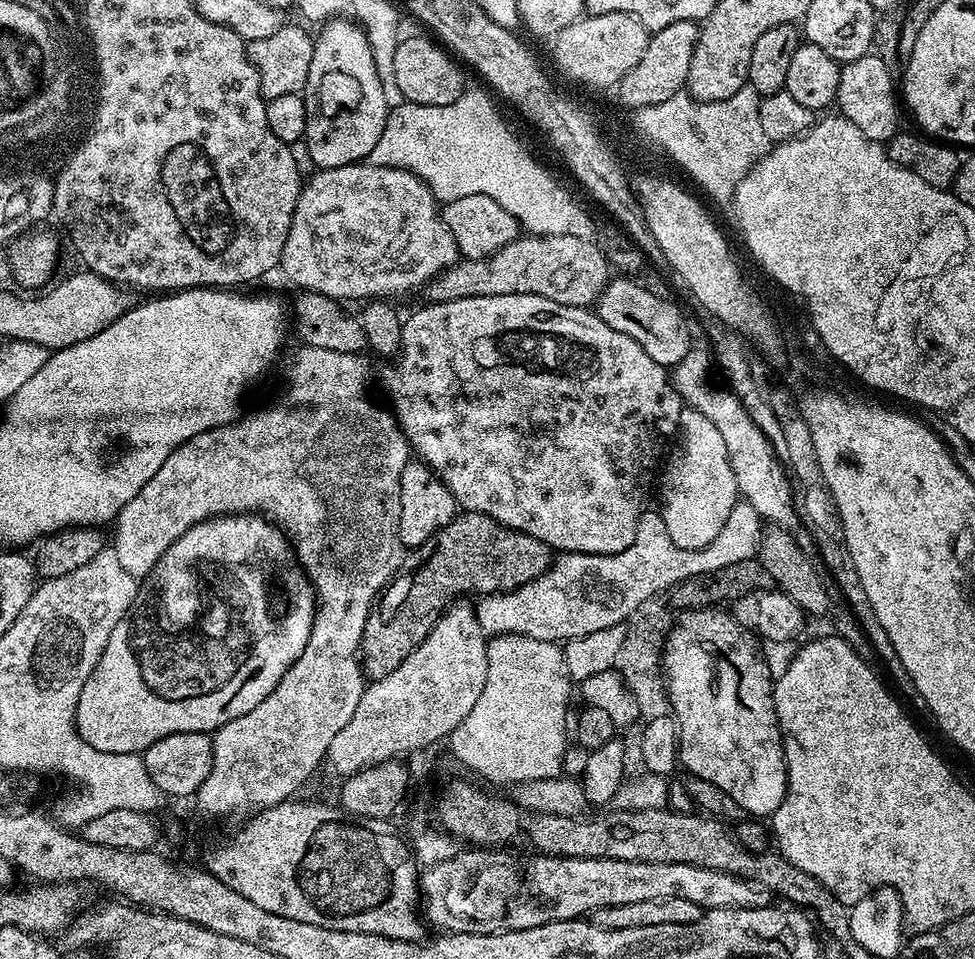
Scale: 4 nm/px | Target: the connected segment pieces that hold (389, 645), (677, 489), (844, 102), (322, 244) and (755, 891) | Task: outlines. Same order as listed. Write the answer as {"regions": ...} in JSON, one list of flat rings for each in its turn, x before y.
{"regions":[[[477,512,457,515,456,519,436,533,431,548,432,553,429,554,428,561,413,576,397,575,380,593,378,603,368,614,358,655,362,671,369,681,382,679,392,670,398,669,429,634,441,613,457,598,463,597,460,596,463,592,476,592,477,597,490,596,493,592,513,592,526,582,539,578,554,559,553,549,549,548,546,542,538,542,538,538,504,528,498,521]],[[687,406,681,407,679,440,676,453,667,457,658,476,658,511,666,522,666,530,674,546,698,550,707,548,710,542,714,542,714,538,718,538,718,530,726,526,730,510,734,510,738,503,736,475,726,454,722,430,718,430,718,426,714,426,714,422,706,418,706,414]],[[869,54,854,62,843,65,840,70,838,94,834,104,839,115,845,116,866,138,887,142,896,135,896,100,898,104,898,88,892,85,893,69,882,58]],[[361,162,359,164,347,164,337,168,321,168,313,171,313,176,307,177,306,183,300,189,300,197,294,206,294,216,290,222,290,232,286,234,286,246,282,246,282,254,278,265,279,271,284,271,284,276,292,284,297,284,297,289,305,292,317,292,328,296,334,301,360,300,367,302,373,298,393,298,392,296,404,296,407,292,416,292,435,280,439,272,457,263,458,253,454,238,446,230,442,219,438,201,432,195,432,191,414,174,410,174,401,168,389,168,387,163,372,164,373,162]],[[472,846,457,851,449,860,425,867,419,873,418,883,427,923,437,924,445,933,489,936,530,930,559,920,576,922,606,906,626,906,626,902,647,902,654,898,686,898,702,910,766,908,774,900,766,886,706,866,543,854,515,856,508,851,512,850]]]}

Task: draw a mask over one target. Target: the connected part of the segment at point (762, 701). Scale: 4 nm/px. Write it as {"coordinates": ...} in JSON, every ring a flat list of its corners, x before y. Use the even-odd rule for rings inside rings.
{"coordinates":[[694,608,688,611,681,611,672,621,672,625,666,632,662,641,662,675,664,687,667,689,668,700,671,704,671,715,674,717,676,726,679,729,679,763,684,766,687,775,697,776,705,779,706,782,712,782,714,786,724,790,734,798,738,806,744,813,752,818,768,818,773,812,782,806,782,798,786,794,788,785,788,771,784,761,784,742,780,739,780,723,776,717,776,707,772,701,772,685,774,683,773,673,768,673,768,664,755,652,748,649,748,644,743,640,742,629,735,618,728,620,728,616,720,616,720,612,697,612]]}

